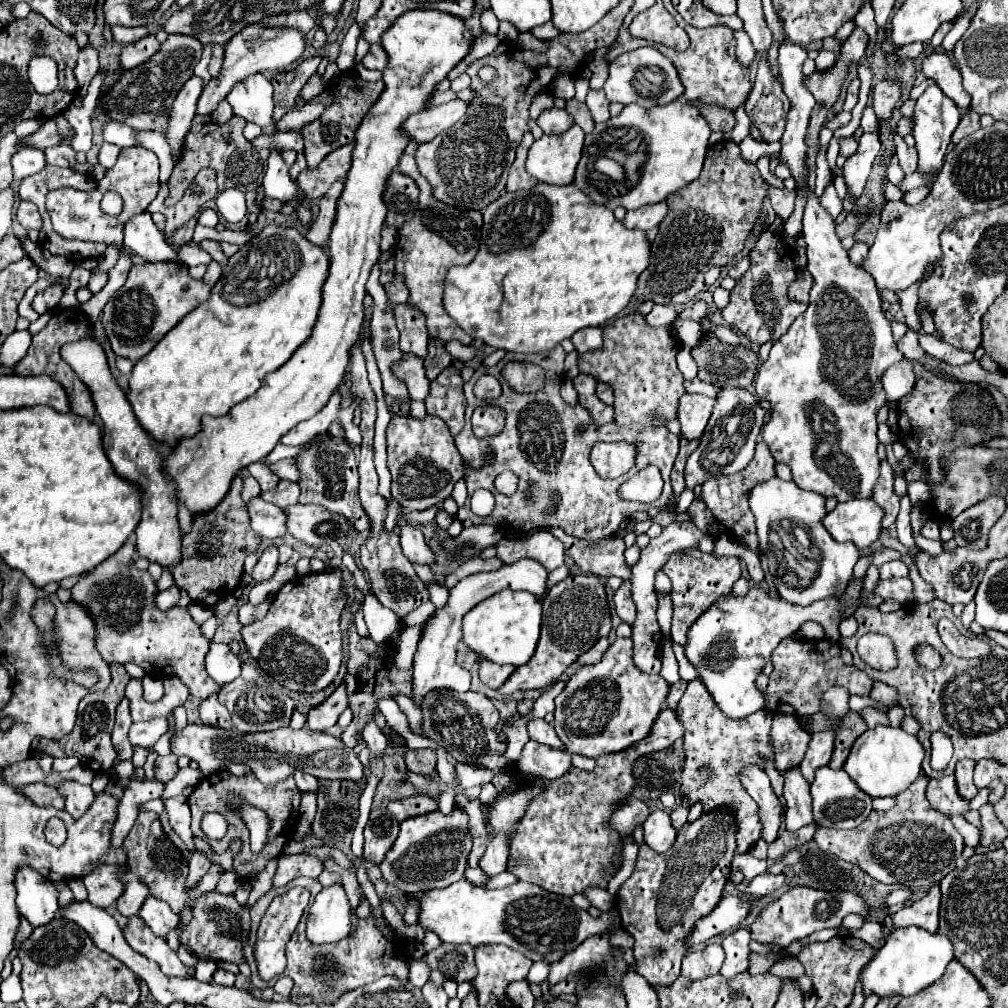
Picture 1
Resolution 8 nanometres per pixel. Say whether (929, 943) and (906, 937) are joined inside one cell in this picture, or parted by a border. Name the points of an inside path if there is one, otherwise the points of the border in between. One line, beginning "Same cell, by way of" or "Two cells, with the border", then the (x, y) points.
Same cell, by way of (917, 942)

